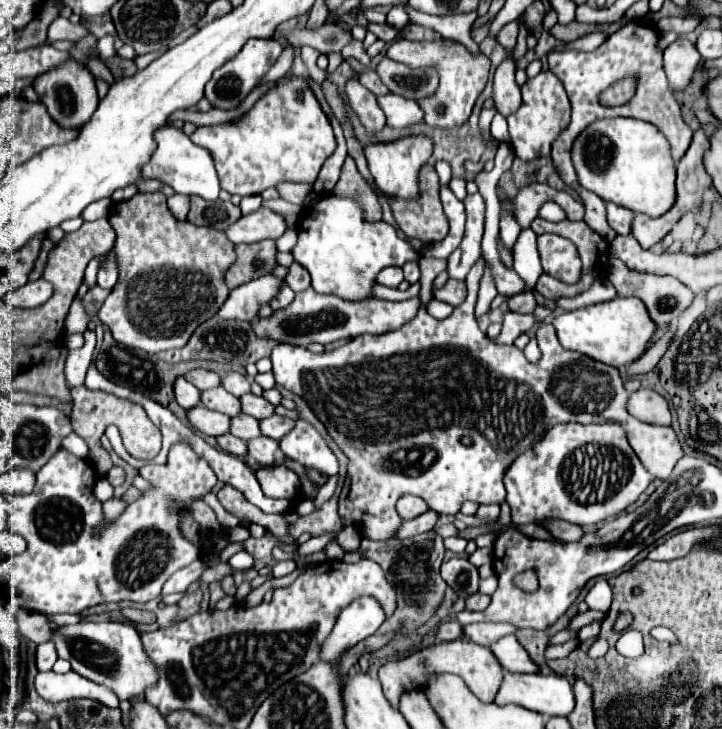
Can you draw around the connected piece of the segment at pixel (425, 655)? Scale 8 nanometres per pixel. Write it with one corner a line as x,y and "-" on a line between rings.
456,639
456,641
448,641
448,643
436,643
430,647
424,647
404,659
396,659
396,661
386,661
380,667
380,683
384,687
384,695
390,701
392,707
398,707
398,699
402,693
412,691
412,689
424,689
426,685
426,675
428,673
454,673
460,675
464,679
464,683
468,685
468,689
482,701
482,703
490,703
494,701
494,695
502,683
502,665
494,659
492,651
488,647
470,643
466,639

